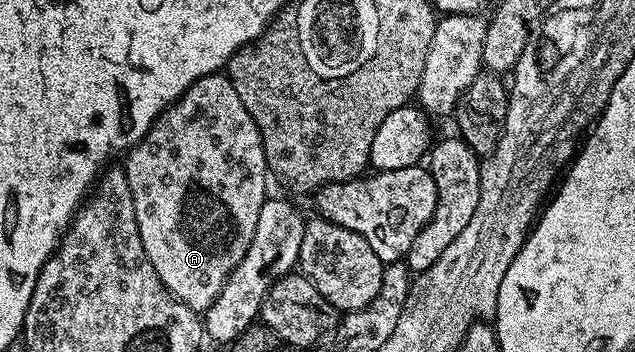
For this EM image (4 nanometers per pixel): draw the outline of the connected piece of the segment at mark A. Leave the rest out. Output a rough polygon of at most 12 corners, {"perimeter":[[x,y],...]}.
{"perimeter":[[226,74],[126,152],[170,295],[207,312],[269,198]]}

